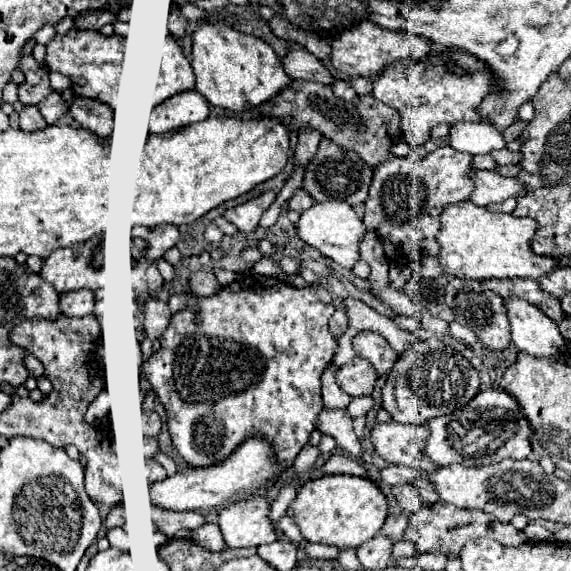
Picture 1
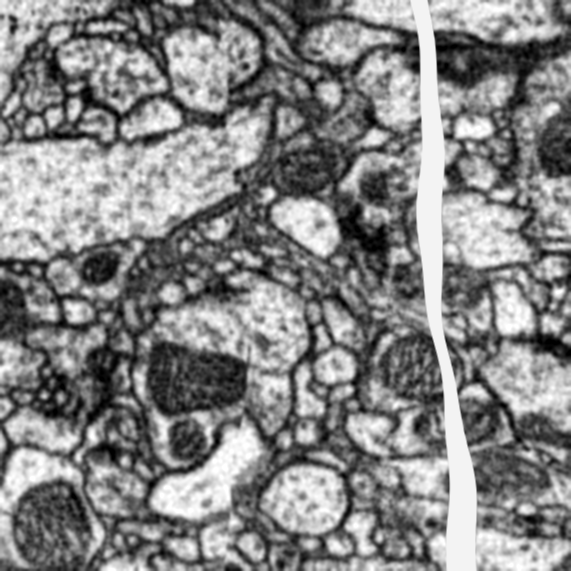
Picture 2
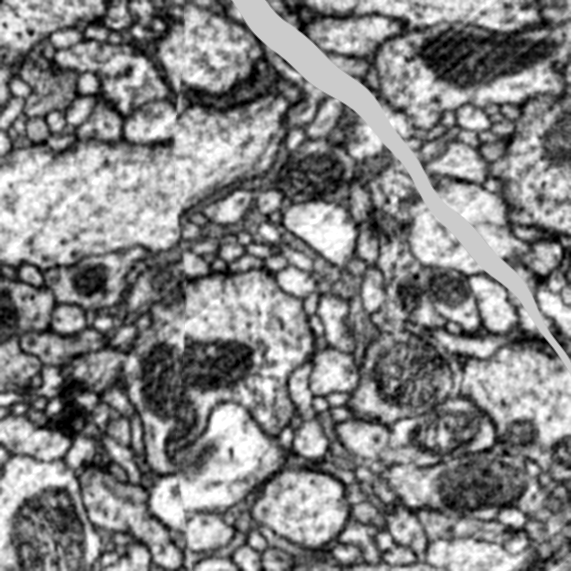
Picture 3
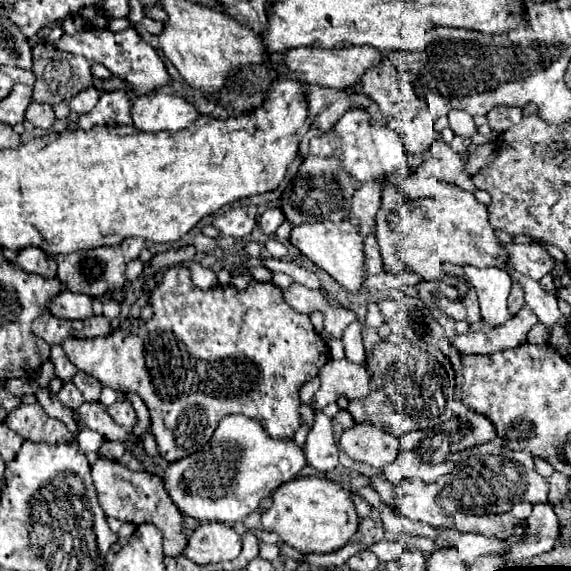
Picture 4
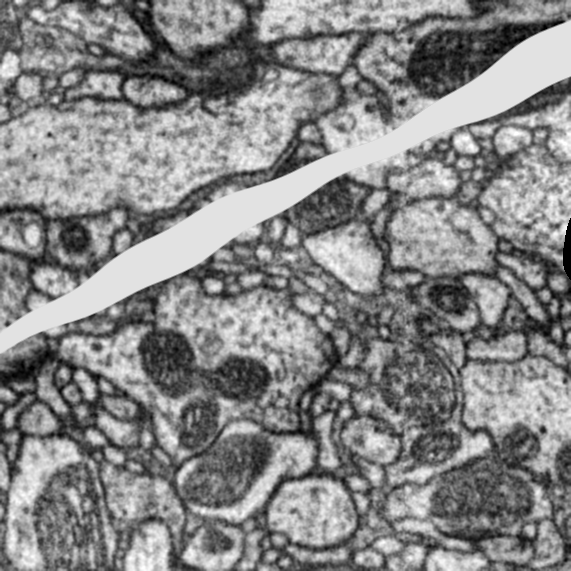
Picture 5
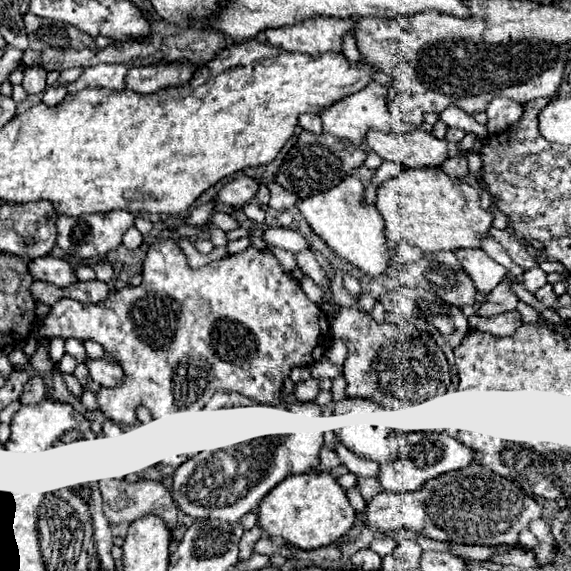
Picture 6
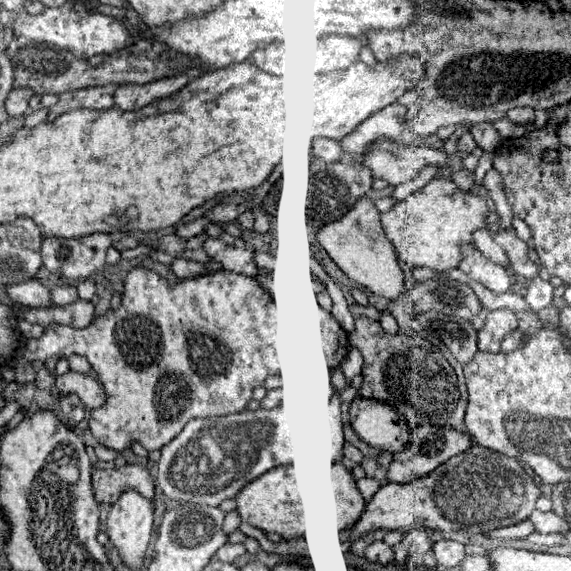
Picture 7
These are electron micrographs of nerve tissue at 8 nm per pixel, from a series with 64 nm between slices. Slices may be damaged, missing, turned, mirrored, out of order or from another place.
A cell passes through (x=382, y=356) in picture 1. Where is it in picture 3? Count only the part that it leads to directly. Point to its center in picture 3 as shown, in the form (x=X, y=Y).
(x=332, y=311)

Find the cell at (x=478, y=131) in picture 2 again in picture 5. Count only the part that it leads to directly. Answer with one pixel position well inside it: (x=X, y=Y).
(x=463, y=143)

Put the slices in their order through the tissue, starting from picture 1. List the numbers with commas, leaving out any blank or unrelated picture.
1, 2, 3, 4, 5, 6, 7

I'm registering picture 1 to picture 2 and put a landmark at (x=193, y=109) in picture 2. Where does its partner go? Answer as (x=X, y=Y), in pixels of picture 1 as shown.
(x=216, y=97)

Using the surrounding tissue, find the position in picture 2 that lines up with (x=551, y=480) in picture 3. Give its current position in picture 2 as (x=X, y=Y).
(x=569, y=473)

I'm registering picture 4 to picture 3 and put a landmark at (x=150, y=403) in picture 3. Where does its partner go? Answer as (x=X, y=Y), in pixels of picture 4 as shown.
(x=158, y=393)

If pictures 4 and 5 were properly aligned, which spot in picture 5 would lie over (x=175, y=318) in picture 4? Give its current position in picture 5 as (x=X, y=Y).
(x=183, y=324)

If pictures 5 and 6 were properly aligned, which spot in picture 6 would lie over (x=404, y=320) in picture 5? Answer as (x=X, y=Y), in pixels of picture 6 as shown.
(x=400, y=298)

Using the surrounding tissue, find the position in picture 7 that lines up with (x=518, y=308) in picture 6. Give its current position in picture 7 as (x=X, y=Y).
(x=526, y=328)

